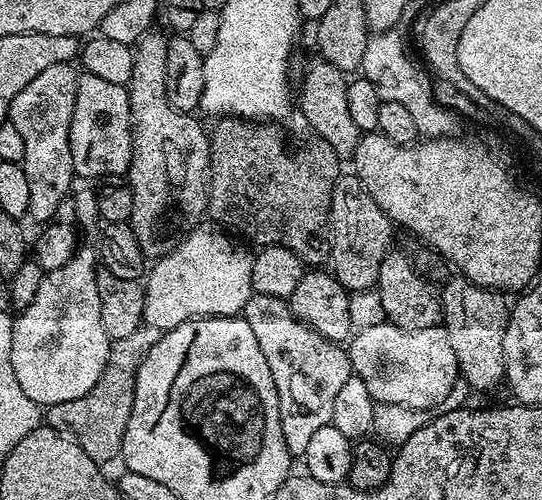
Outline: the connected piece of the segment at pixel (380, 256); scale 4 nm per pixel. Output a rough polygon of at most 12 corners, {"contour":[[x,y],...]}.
{"contour":[[352,171],[333,184],[331,272],[372,290],[395,226]]}

